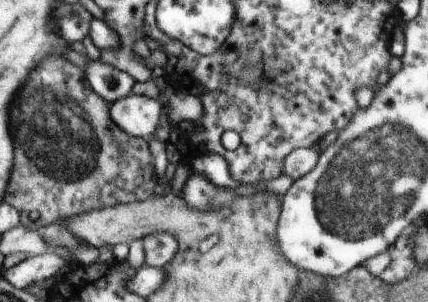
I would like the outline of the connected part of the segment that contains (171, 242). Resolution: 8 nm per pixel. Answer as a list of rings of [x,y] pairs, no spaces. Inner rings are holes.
[[[169,232],[143,235],[145,267],[161,267],[171,262],[179,250],[178,239]]]

